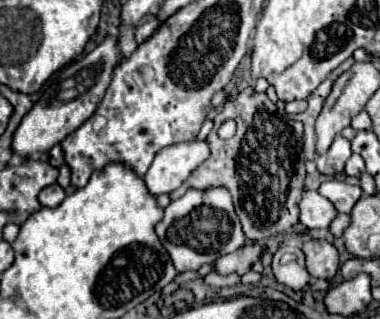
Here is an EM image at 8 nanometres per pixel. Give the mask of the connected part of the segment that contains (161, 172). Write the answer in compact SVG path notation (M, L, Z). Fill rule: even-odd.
M200 139L176 143L162 149L144 175L148 191L152 195L172 193L200 163L204 163L204 159L208 159L208 155L208 141Z

